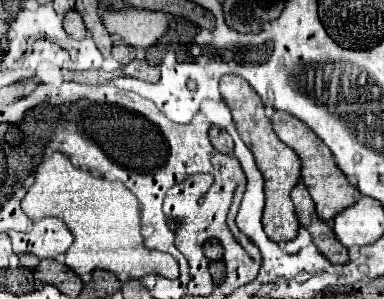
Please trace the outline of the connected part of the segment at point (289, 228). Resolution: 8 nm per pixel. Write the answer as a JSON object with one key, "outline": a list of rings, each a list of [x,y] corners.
{"outline":[[[223,76],[221,80],[221,96],[225,104],[229,104],[229,110],[233,114],[233,120],[237,124],[237,132],[247,144],[247,148],[255,154],[255,162],[265,178],[265,234],[273,242],[289,242],[299,232],[299,220],[295,216],[295,206],[291,202],[291,190],[299,182],[301,176],[301,162],[299,156],[285,146],[277,134],[273,132],[271,120],[265,116],[263,102],[259,94],[245,82],[241,76]]]}

